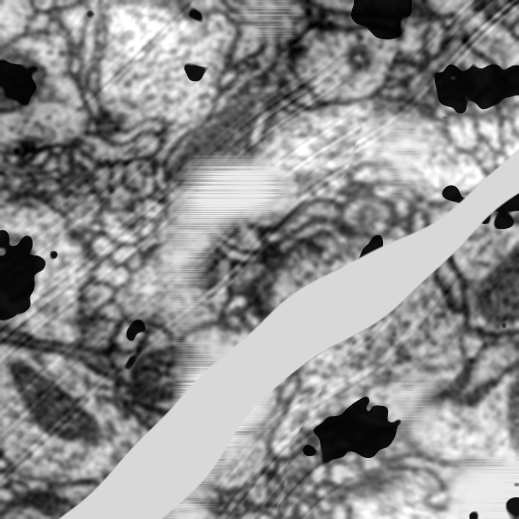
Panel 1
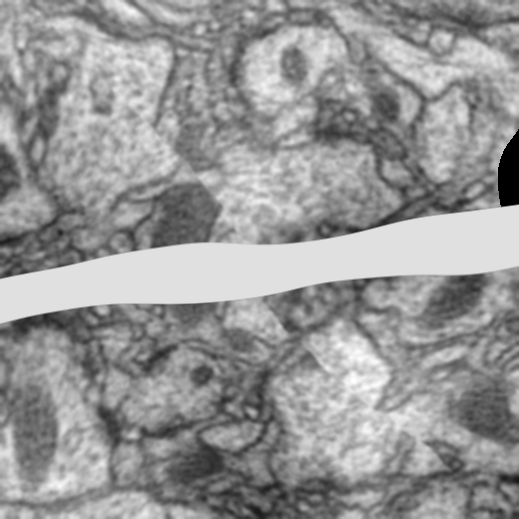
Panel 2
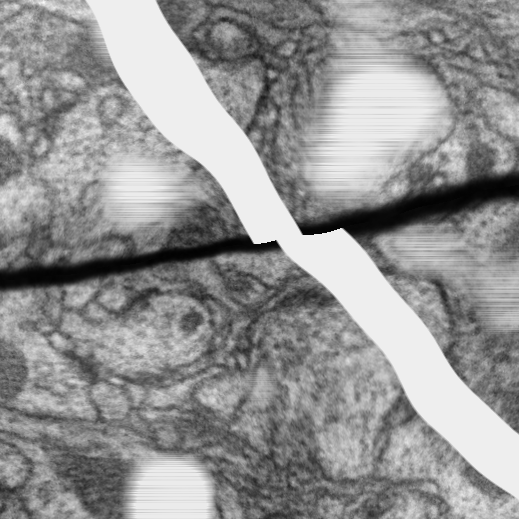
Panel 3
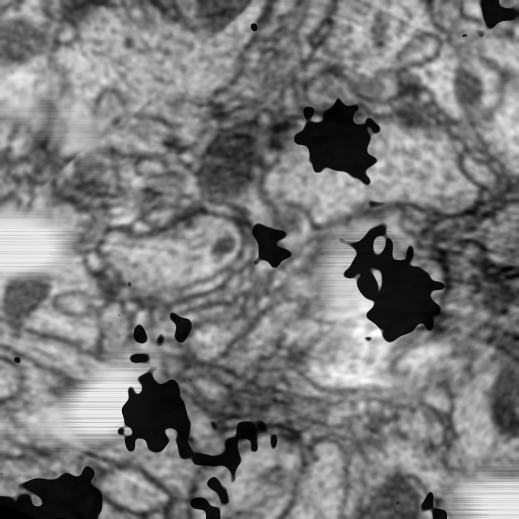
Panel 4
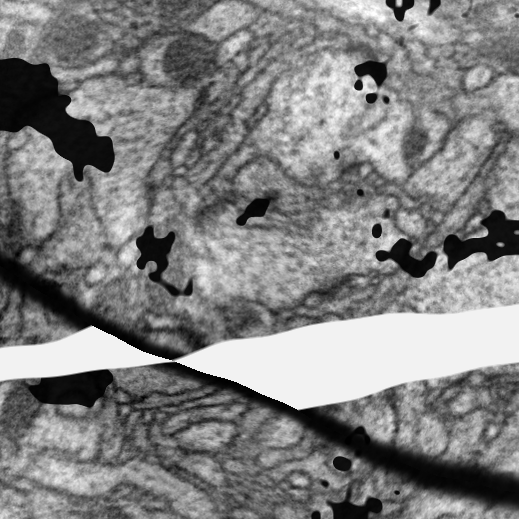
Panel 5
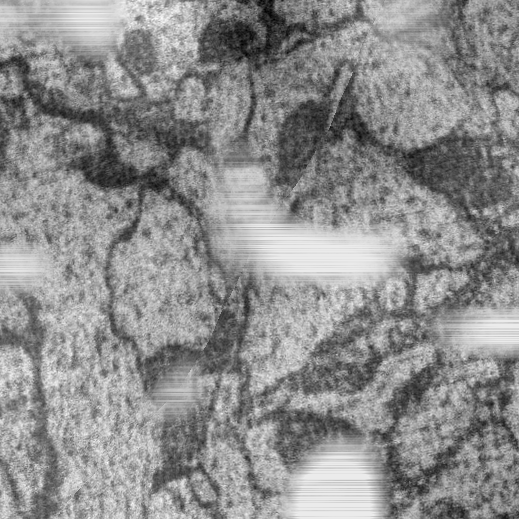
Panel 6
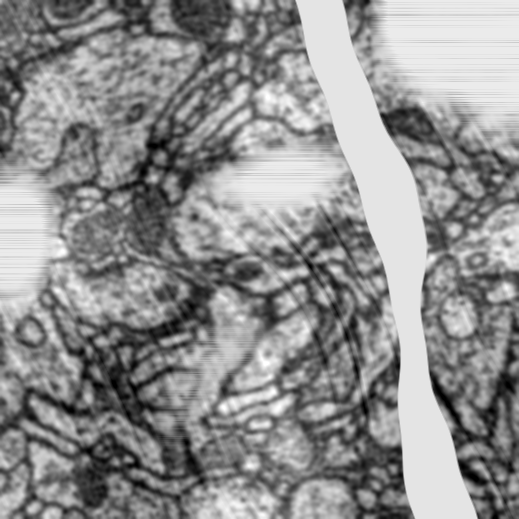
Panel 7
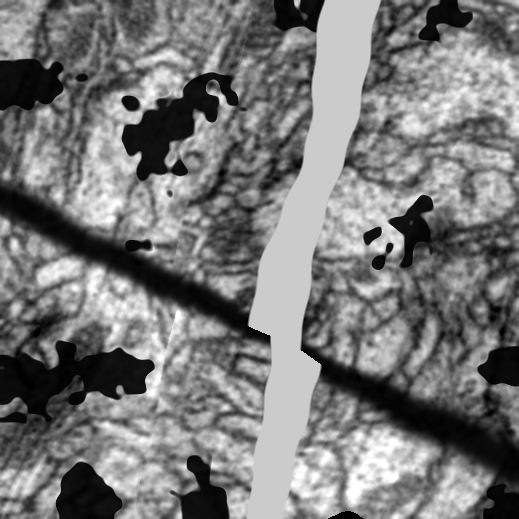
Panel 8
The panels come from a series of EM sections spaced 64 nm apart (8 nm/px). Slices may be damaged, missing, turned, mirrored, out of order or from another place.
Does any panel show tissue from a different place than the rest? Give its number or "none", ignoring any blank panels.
6

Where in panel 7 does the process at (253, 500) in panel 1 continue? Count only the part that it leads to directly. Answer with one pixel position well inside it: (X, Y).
(163, 423)

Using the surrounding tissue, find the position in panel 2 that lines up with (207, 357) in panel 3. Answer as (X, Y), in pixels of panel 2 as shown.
(216, 407)

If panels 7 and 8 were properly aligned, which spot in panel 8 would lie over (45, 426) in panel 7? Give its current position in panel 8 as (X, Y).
(117, 420)

